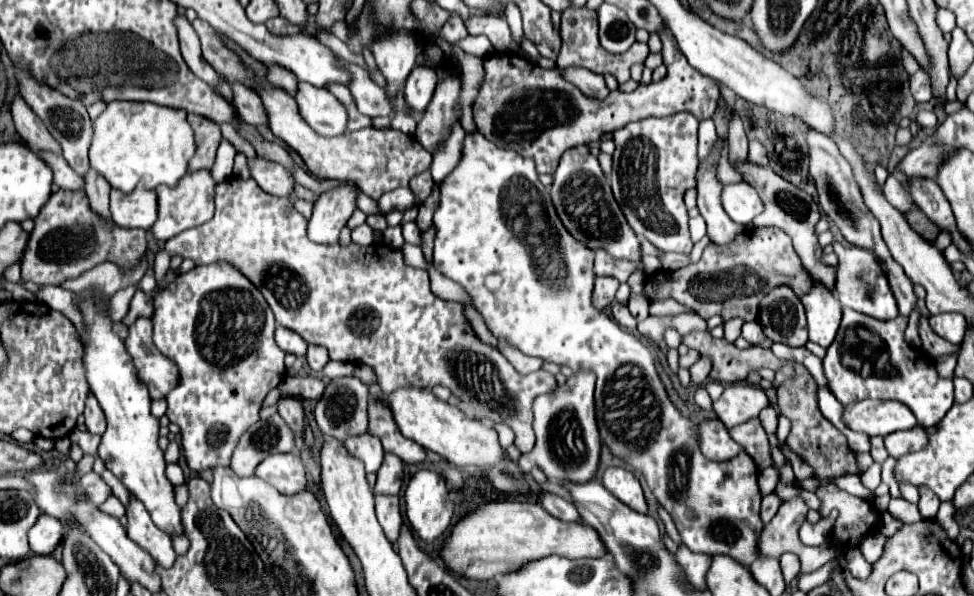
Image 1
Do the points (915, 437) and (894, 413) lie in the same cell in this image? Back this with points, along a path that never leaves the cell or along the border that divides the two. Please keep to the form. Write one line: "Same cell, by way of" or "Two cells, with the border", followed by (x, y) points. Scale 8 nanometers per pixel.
Two cells, with the border (884, 437), (886, 437), (888, 434), (893, 434), (894, 432), (906, 431), (910, 428), (915, 428), (918, 425)

